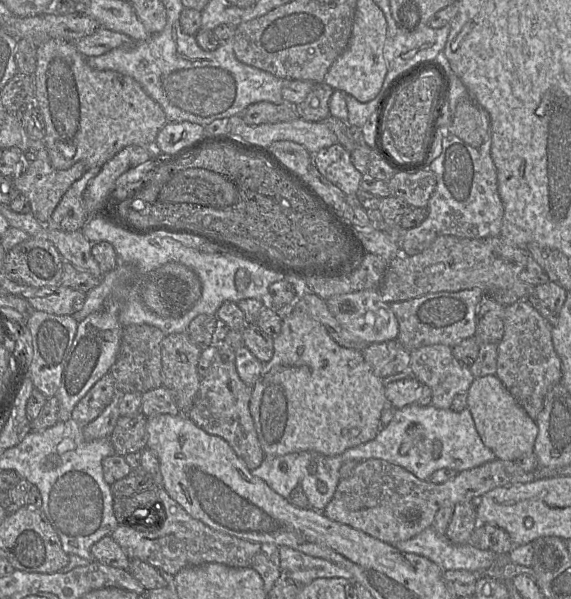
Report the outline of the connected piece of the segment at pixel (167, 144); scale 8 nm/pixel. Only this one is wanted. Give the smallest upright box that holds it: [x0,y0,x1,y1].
[155,121,204,157]

